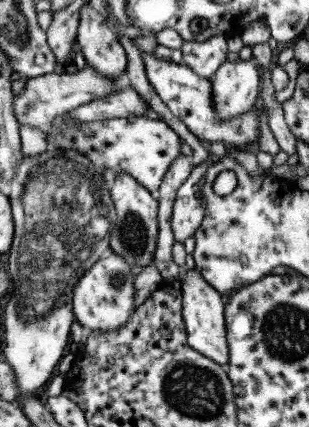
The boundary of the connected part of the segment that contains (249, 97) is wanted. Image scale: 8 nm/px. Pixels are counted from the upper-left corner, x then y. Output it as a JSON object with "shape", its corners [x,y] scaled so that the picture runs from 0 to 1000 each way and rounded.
{"shape":[[[731,141],[689,171],[680,234],[712,281],[751,288],[764,272],[835,248],[841,183],[825,152],[806,141]]]}

